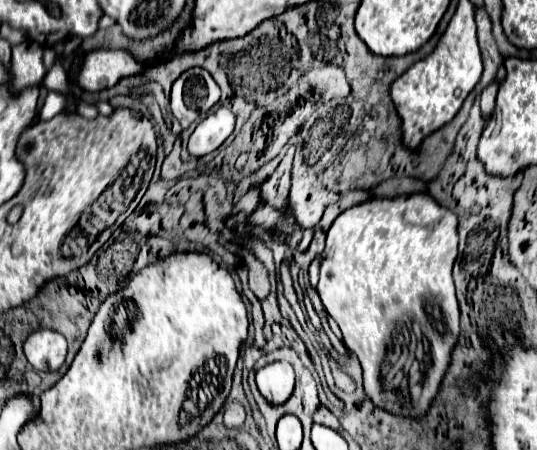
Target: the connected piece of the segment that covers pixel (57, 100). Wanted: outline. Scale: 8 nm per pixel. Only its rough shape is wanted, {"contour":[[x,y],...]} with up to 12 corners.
{"contour":[[48,93],[40,111],[42,121],[50,121],[64,111],[60,93]]}

